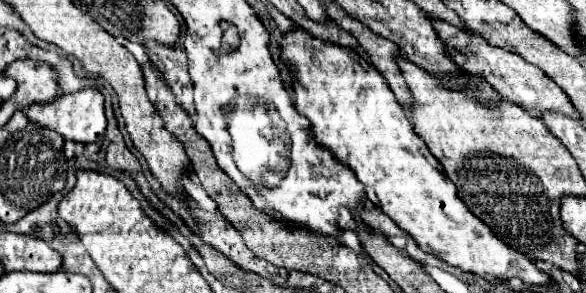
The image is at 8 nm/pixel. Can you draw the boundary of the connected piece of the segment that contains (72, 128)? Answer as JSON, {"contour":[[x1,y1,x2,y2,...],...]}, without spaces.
{"contour":[[84,89,78,93,70,93,70,95,56,95,52,101,44,105,30,105,24,113,32,123,38,123,46,129,60,133,64,141,74,141,74,143,84,143,84,145,100,141,106,129,104,97,96,89]]}

